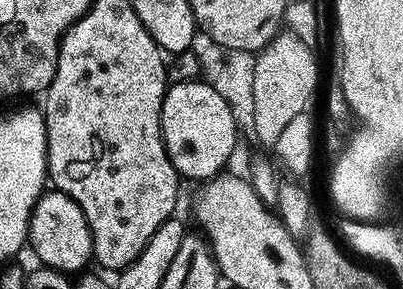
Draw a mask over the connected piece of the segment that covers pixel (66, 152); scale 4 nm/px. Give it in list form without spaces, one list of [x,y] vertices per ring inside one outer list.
[[[87,16],[81,17],[69,28],[67,36],[59,45],[59,64],[57,65],[55,80],[51,82],[50,87],[45,92],[45,98],[47,98],[47,107],[45,106],[47,174],[54,190],[64,191],[69,197],[73,197],[73,201],[77,201],[77,205],[81,205],[81,209],[89,221],[89,229],[93,237],[94,262],[100,263],[104,267],[104,269],[102,268],[104,272],[121,273],[126,267],[133,265],[133,261],[137,261],[137,257],[141,257],[141,253],[145,253],[145,245],[149,245],[149,241],[153,241],[153,233],[157,233],[157,229],[161,229],[161,225],[165,225],[169,220],[176,218],[178,212],[175,210],[179,207],[181,176],[174,167],[173,161],[170,160],[166,141],[163,139],[162,113],[169,88],[167,60],[169,60],[168,56],[159,47],[154,37],[150,35],[149,29],[142,24],[141,18],[138,16],[135,19],[88,19]]]

